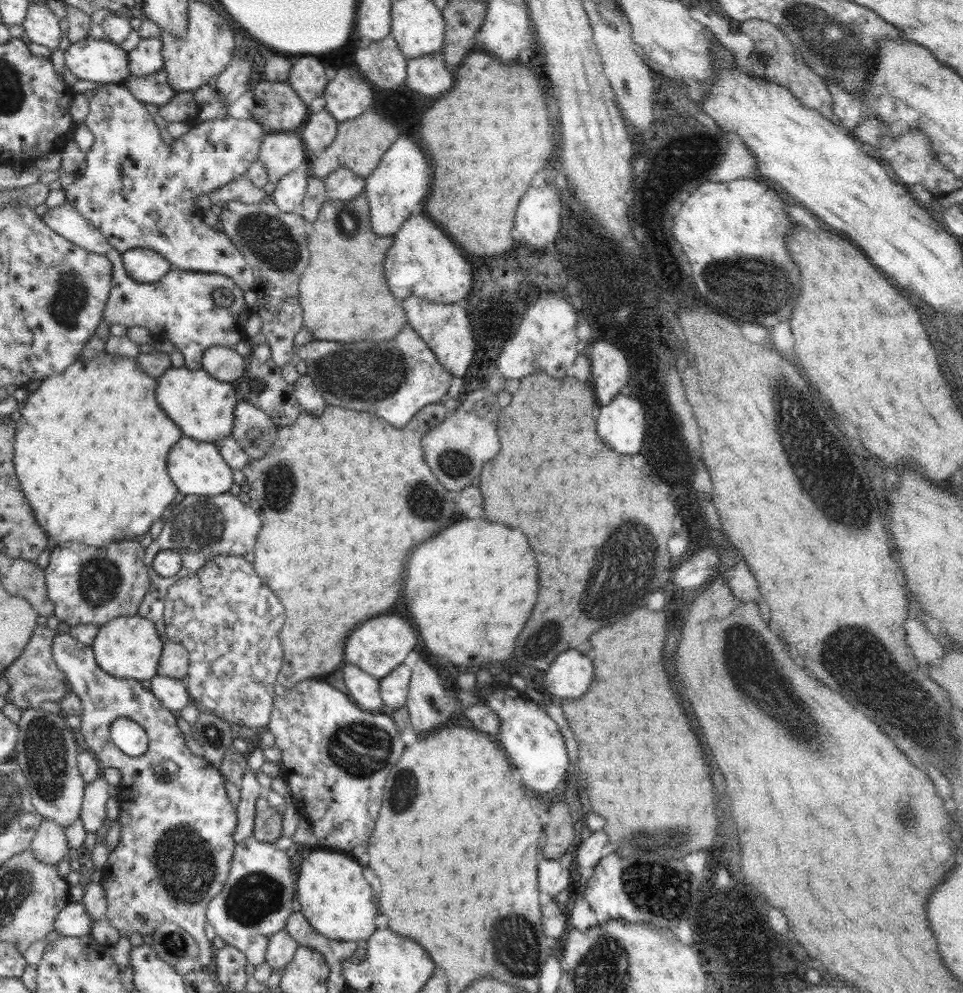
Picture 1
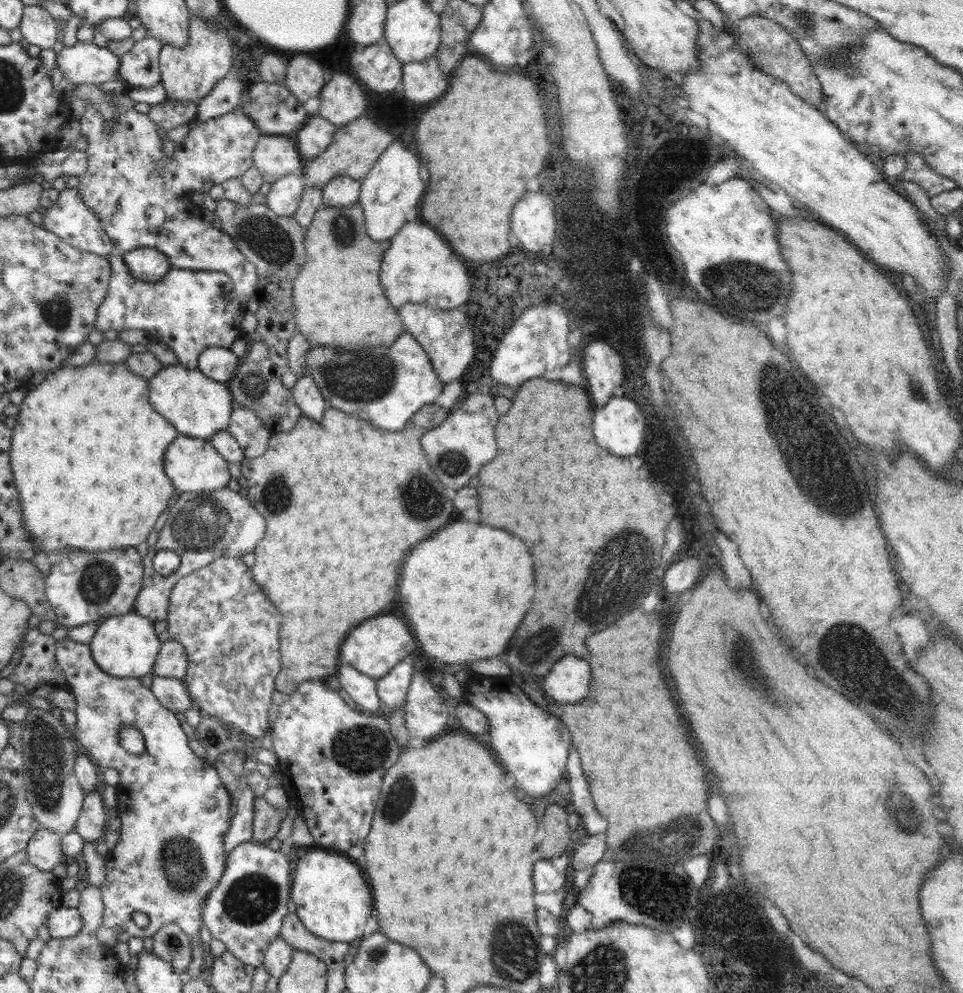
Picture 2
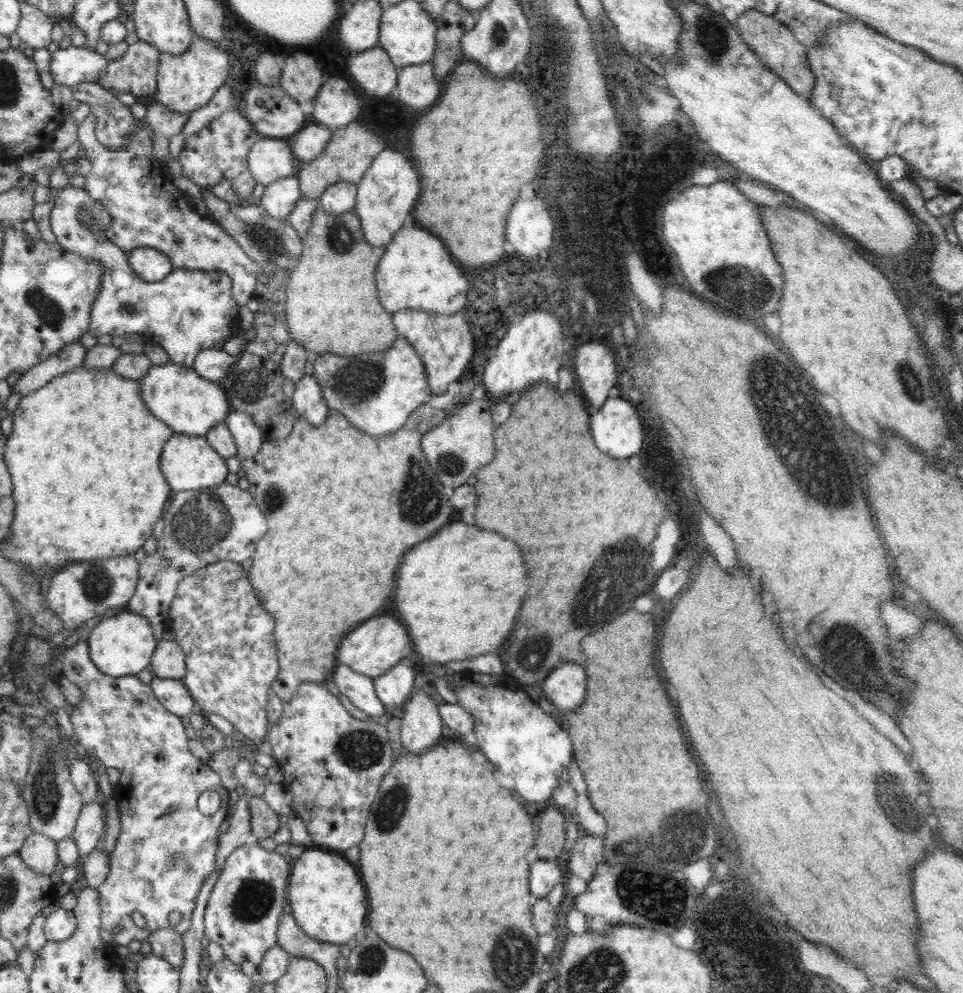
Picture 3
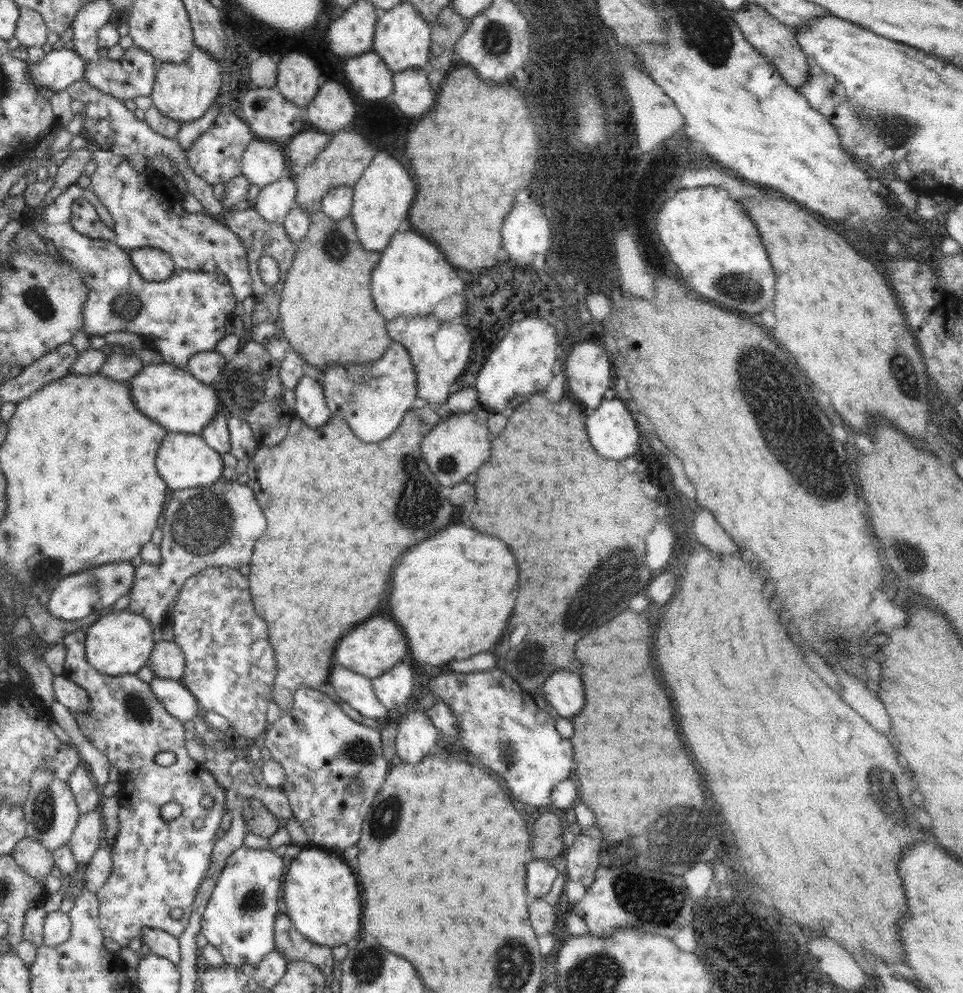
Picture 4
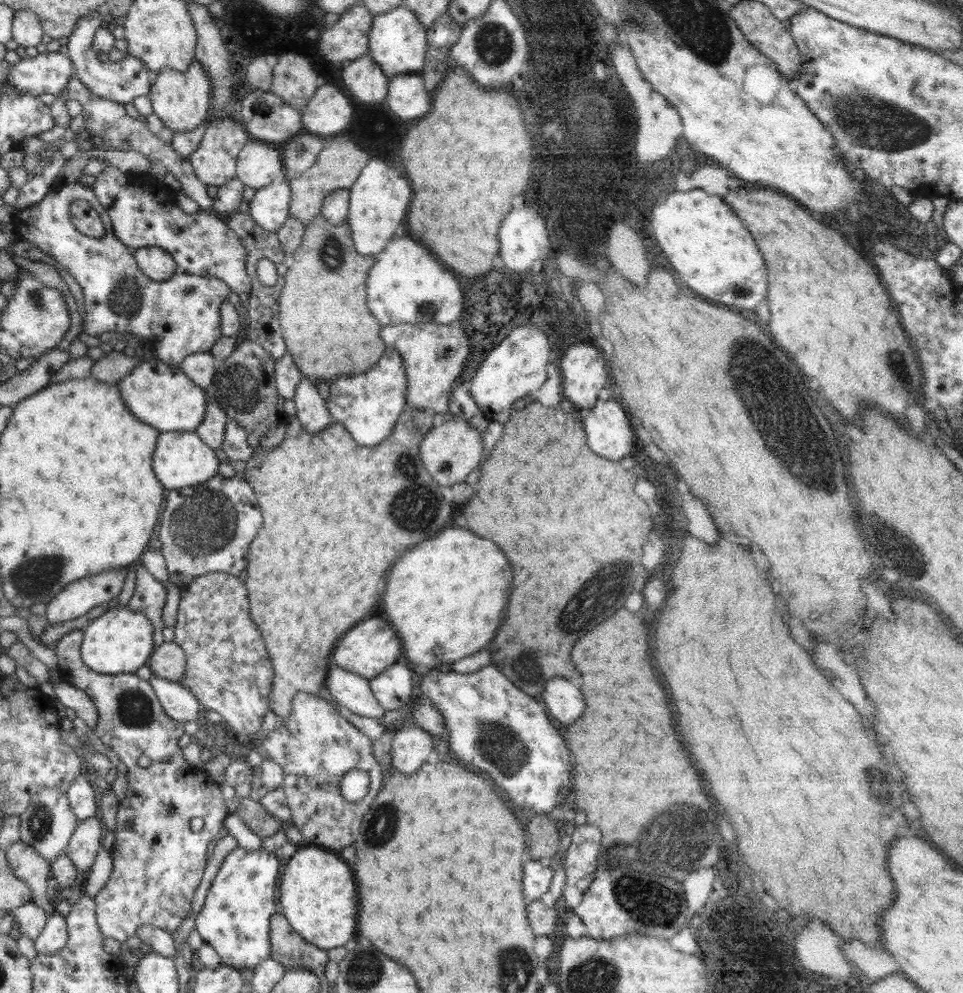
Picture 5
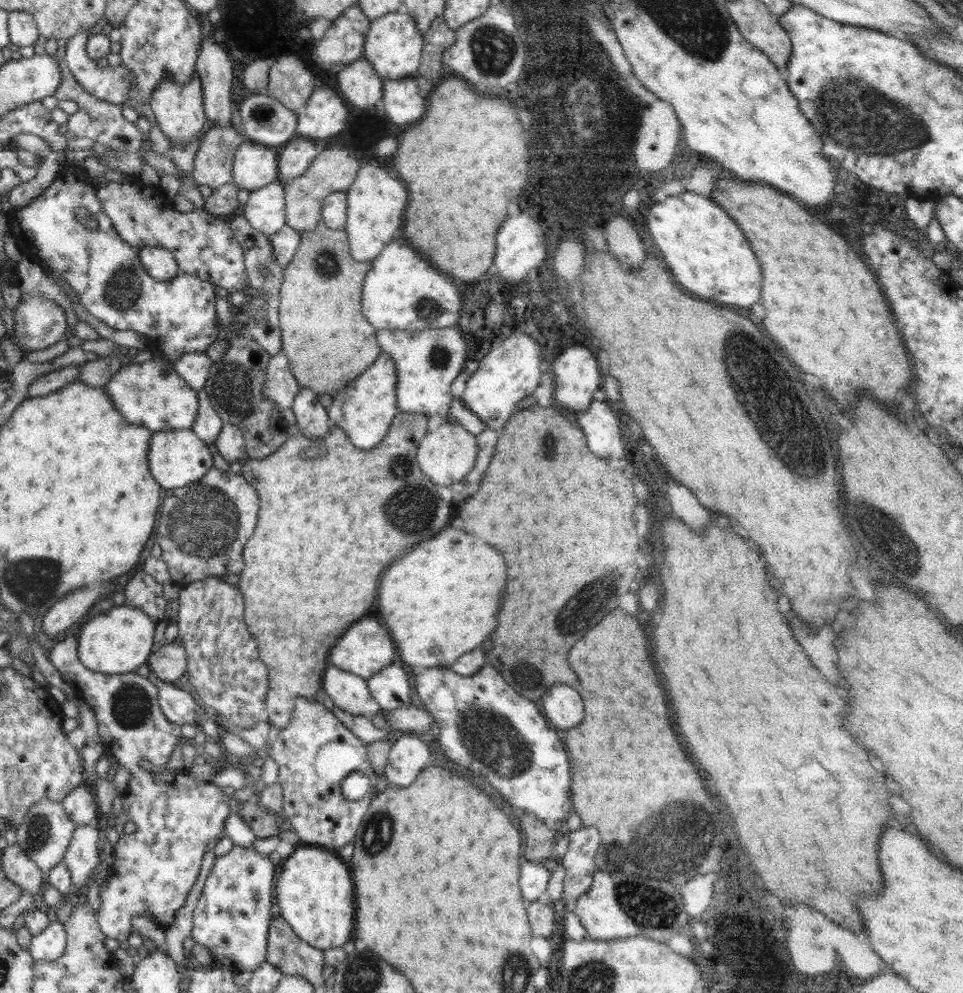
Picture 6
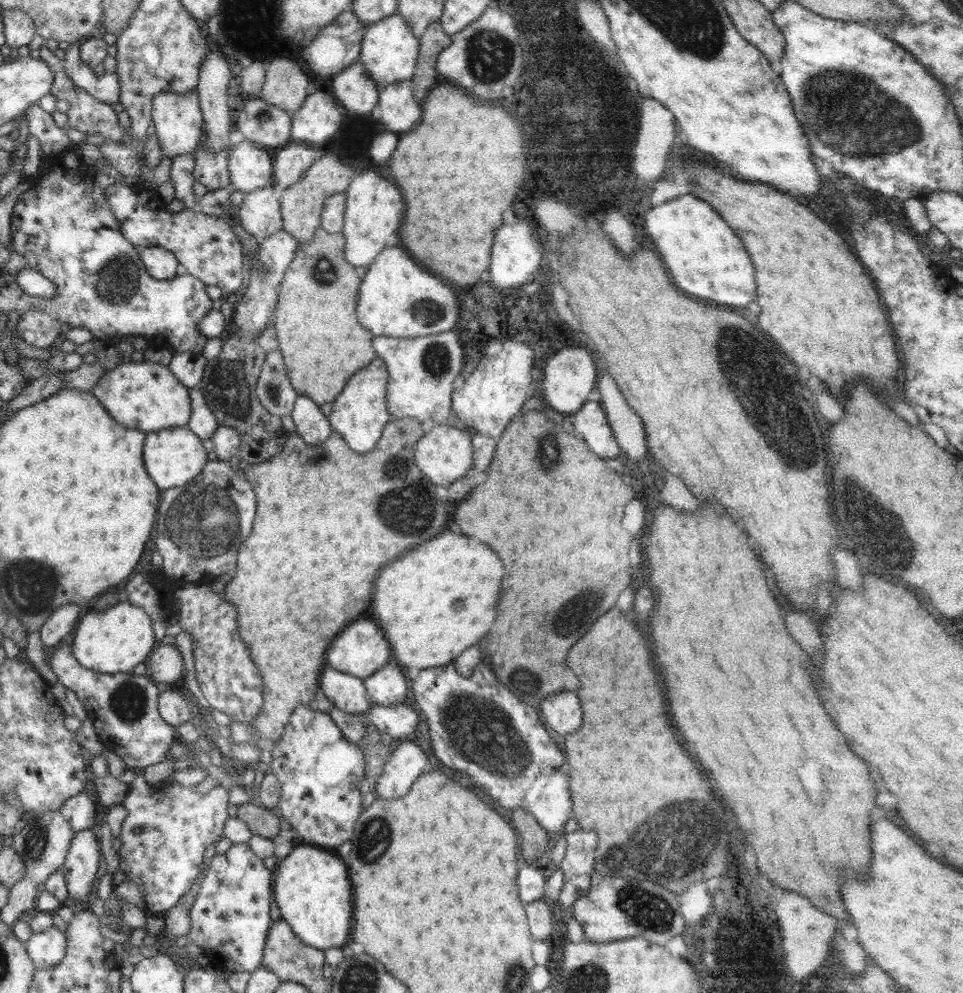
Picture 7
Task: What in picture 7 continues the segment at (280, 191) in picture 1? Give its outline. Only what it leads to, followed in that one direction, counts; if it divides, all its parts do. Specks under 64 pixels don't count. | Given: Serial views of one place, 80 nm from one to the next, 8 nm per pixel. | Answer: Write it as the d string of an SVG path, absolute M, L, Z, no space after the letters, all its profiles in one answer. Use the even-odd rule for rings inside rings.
M271 185L244 194L243 203L235 212L238 213L239 224L248 234L266 238L281 230L281 206L272 192Z

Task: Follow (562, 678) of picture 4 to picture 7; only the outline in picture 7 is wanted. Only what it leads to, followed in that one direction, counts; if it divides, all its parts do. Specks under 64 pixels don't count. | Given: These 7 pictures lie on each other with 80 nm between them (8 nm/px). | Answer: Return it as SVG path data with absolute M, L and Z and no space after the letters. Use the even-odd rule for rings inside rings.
M574 692L550 694L539 704L539 707L544 714L546 726L560 736L576 732L576 728L580 728L582 724L580 700Z

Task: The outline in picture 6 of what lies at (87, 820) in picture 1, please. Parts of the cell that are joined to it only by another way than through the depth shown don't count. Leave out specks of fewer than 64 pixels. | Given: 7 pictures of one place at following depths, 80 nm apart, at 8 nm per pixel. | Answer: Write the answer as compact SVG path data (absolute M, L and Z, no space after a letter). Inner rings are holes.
M95 824L77 825L66 849L63 863L71 876L72 887L85 891L102 858L103 833Z

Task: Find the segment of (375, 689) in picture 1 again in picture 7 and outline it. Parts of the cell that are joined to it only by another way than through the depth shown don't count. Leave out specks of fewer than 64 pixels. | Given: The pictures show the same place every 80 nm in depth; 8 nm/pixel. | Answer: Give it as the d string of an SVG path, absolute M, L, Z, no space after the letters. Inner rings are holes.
M326 666L321 671L319 688L331 703L348 714L364 714L374 700L366 690L363 679Z

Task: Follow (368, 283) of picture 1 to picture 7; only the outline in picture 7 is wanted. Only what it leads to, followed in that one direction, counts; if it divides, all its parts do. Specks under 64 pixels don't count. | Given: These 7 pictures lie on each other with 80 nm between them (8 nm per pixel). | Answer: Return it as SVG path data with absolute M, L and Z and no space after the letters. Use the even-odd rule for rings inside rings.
M321 226L316 229L312 240L300 243L295 258L288 265L279 284L275 319L272 322L276 329L277 348L283 356L292 388L299 395L309 396L318 406L333 402L342 392L347 380L376 358L376 351L372 346L375 336L359 323L356 314L358 291L367 267L352 266L344 258L344 253L344 235L341 232L330 234Z

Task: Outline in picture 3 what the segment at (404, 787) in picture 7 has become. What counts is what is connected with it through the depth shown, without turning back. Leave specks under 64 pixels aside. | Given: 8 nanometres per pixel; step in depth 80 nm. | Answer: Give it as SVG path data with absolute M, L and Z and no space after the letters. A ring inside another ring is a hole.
M413 691L401 719L401 743L406 752L422 754L441 741L444 723L439 706L426 693Z

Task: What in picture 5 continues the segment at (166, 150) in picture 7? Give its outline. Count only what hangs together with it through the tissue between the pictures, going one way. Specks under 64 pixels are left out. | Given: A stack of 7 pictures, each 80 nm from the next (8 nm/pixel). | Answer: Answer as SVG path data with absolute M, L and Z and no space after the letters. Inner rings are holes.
M197 58L193 59L186 72L178 72L174 68L163 68L152 78L149 92L154 114L170 129L176 132L188 132L204 123L211 109L211 78L203 69Z

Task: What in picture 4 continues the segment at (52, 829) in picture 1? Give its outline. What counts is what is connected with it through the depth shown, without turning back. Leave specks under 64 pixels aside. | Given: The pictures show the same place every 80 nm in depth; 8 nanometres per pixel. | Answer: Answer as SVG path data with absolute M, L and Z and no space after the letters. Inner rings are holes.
M24 837L11 852L15 863L32 878L45 882L46 876L56 868L53 853L35 838Z

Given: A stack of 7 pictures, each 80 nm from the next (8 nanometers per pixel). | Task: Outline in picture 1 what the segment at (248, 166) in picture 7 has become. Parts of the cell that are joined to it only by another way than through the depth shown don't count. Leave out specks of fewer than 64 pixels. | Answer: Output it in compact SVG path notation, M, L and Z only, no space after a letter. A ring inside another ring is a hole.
M295 132L267 133L263 136L257 160L267 170L268 180L276 183L283 176L306 168L309 154Z

